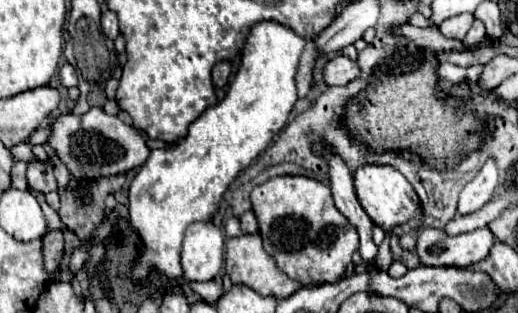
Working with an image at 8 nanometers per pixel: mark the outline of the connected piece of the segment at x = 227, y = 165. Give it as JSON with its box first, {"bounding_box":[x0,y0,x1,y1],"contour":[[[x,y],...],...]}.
{"bounding_box":[128,22,306,286],"contour":[[[260,22],[250,30],[246,46],[242,50],[242,64],[230,84],[230,90],[222,102],[210,106],[200,114],[198,120],[190,124],[188,136],[182,138],[172,150],[152,150],[148,160],[142,164],[140,172],[134,176],[130,190],[128,190],[128,222],[132,230],[140,236],[140,252],[134,258],[134,264],[128,276],[134,282],[150,284],[154,276],[164,276],[170,284],[176,286],[182,280],[182,266],[180,266],[180,246],[184,240],[184,230],[192,222],[210,222],[218,212],[218,204],[230,186],[230,182],[238,176],[242,168],[246,168],[280,132],[286,124],[292,106],[296,104],[296,86],[294,74],[298,66],[300,52],[306,40],[296,36],[292,30],[278,22]]]}

